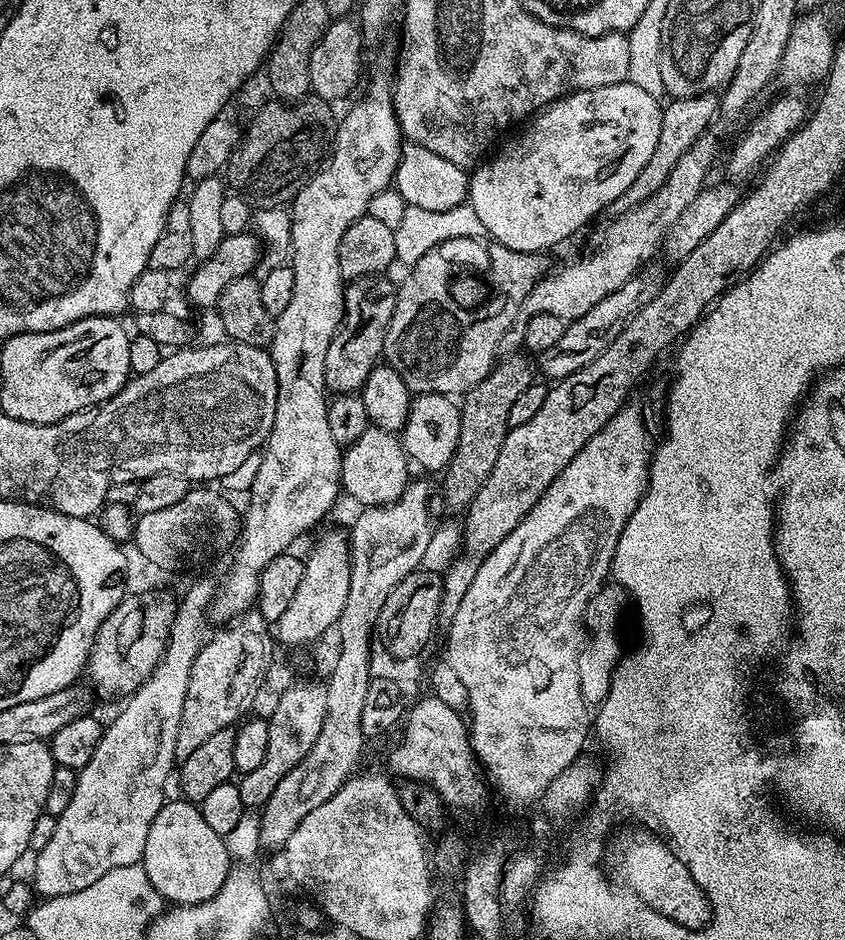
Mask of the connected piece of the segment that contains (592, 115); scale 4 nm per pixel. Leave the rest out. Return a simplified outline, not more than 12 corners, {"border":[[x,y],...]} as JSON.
{"border":[[627,82],[541,108],[467,203],[487,235],[547,253],[658,146]]}

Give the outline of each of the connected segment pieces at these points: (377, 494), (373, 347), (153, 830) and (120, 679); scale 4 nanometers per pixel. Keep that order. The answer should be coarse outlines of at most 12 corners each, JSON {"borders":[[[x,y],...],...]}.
{"borders":[[[370,426],[341,455],[341,489],[364,508],[408,487],[401,439]],[[377,274],[344,290],[326,350],[329,393],[359,393],[381,363],[397,285]],[[165,801],[140,863],[161,899],[200,904],[230,868],[199,807]],[[125,595],[96,631],[86,680],[129,698],[158,666],[177,601]]]}

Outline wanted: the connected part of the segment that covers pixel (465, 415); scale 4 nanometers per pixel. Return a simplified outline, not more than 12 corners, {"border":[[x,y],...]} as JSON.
{"border":[[508,354],[463,393],[460,437],[438,504],[463,513],[508,433],[510,406],[534,382]]}

